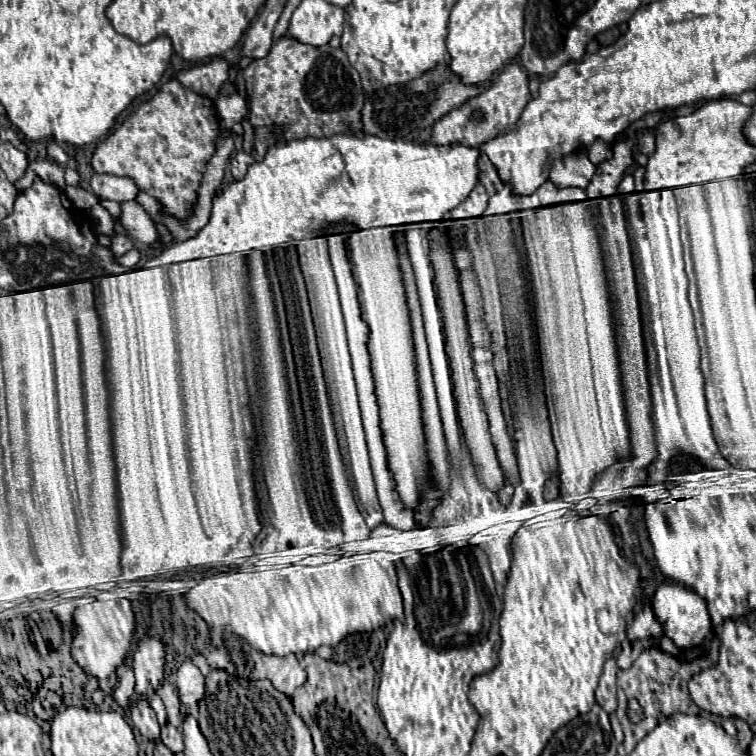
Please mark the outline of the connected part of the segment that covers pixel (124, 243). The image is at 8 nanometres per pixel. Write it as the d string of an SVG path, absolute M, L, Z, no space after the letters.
M113 235L109 249L113 251L115 257L119 257L119 255L127 253L129 249L133 249L133 243L131 243L131 239L127 235Z

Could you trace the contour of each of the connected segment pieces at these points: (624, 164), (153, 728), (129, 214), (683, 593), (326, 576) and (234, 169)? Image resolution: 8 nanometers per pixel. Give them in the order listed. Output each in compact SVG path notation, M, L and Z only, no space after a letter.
M619 141L613 147L613 157L599 163L597 171L587 185L587 197L599 199L599 197L611 197L617 195L617 185L623 179L627 167L633 163L631 157L631 141Z
M143 697L133 699L133 703L131 703L131 719L133 719L133 725L139 729L139 733L145 739L155 741L155 743L159 741L159 723L157 723L155 711L147 703L147 699L143 699Z
M137 201L121 203L119 223L131 239L137 239L141 243L155 243L159 237L153 219L147 215L147 211Z
M665 583L655 591L653 597L653 611L663 627L663 633L679 647L679 649L691 649L705 641L705 637L711 631L711 619L705 601L691 589L677 585L677 583Z
M383 522L371 530L369 538L352 542L351 554L348 557L343 555L329 565L319 565L319 567L289 565L289 567L261 571L261 573L229 571L229 573L211 575L187 593L187 601L189 601L189 607L207 621L211 629L213 645L221 645L223 633L237 633L251 647L267 655L269 653L299 655L307 651L317 651L321 645L335 647L343 637L351 633L375 631L383 627L389 619L396 619L401 615L403 599L397 587L397 573L393 563L395 555L393 554L397 554L397 529Z
M243 151L231 159L231 175L235 179L243 179L247 173L247 167L249 167L249 157Z

